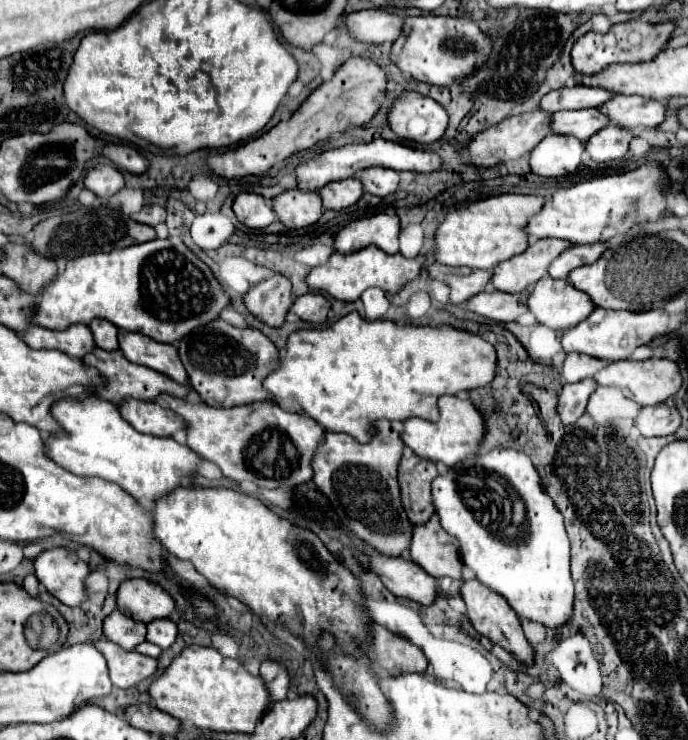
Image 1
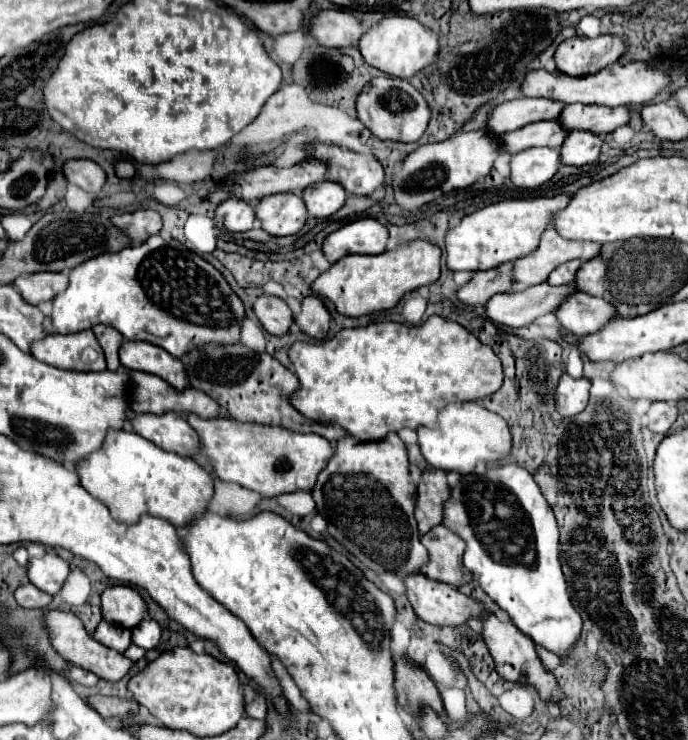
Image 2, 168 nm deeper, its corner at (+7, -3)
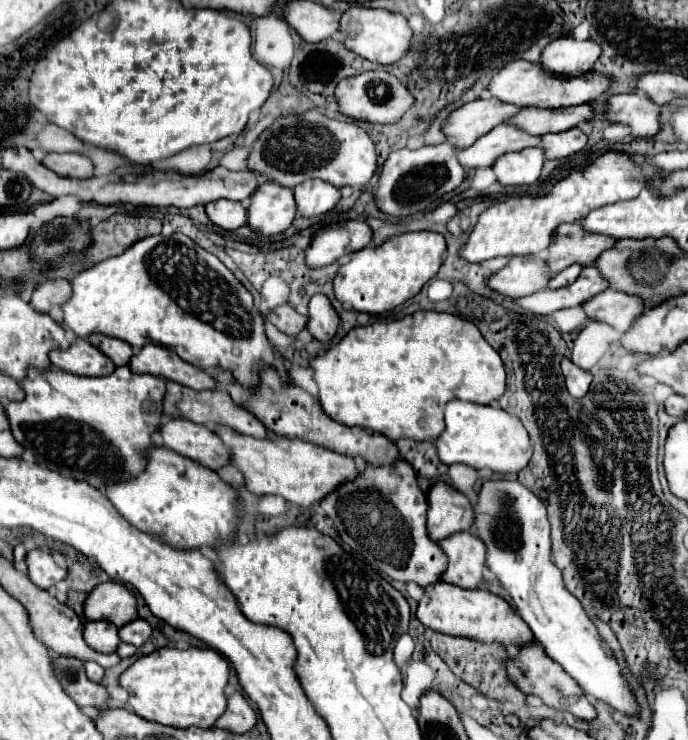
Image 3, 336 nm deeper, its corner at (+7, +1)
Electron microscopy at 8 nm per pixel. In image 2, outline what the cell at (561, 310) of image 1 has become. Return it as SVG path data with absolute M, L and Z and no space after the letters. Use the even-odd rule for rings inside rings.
M573 291L571 297L565 297L559 309L555 309L555 317L563 329L581 337L599 331L613 317L613 305L605 299Z

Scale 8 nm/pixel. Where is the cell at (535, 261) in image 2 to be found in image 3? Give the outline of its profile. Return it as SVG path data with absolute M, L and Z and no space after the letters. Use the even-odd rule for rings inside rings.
M565 223L557 229L555 237L553 237L553 243L549 247L549 269L551 273L559 273L563 269L567 269L569 265L581 265L581 267L587 267L591 263L597 261L597 257L605 251L605 249L611 249L617 241L613 241L613 237L601 237L599 233L585 233L585 229L581 229L581 223Z

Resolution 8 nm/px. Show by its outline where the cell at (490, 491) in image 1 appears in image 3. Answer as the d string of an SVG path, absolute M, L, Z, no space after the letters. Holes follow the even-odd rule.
M485 481L479 491L471 529L475 529L475 535L485 541L489 569L509 591L517 613L531 627L545 653L557 661L587 695L605 701L625 717L639 717L641 709L627 679L621 675L613 651L605 645L603 637L599 637L597 627L587 617L579 599L565 589L561 573L551 561L547 509L539 497L529 493L529 489L519 481Z

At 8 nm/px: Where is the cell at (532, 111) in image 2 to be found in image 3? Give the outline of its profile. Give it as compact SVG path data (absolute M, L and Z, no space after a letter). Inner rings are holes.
M481 97L453 109L441 131L457 151L463 151L471 147L477 137L501 125L505 119L513 117L517 109L521 107L497 101L495 97Z

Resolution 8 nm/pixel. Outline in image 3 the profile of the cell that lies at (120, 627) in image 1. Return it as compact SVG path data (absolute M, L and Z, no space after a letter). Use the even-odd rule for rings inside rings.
M89 621L83 625L83 637L91 649L99 653L115 653L119 645L117 627L109 621Z

